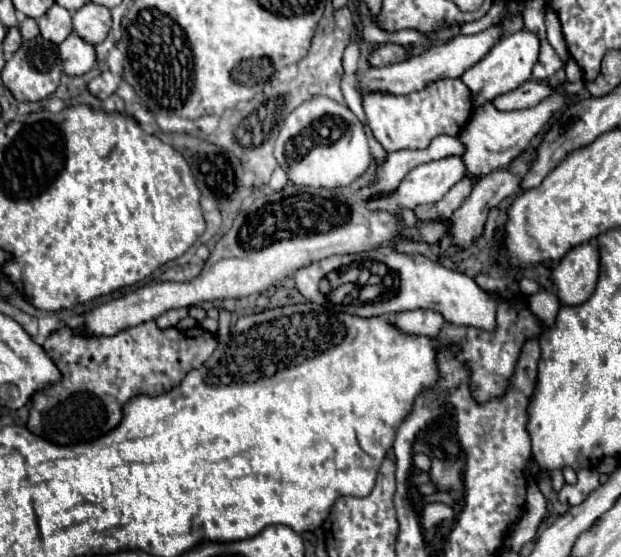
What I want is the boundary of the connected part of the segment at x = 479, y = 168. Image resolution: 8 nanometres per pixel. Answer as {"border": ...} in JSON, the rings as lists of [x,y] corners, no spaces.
{"border":[[[553,93],[551,97],[547,97],[537,107],[531,107],[531,109],[501,113],[493,107],[493,103],[485,103],[477,111],[473,111],[471,119],[459,133],[459,139],[465,145],[465,153],[461,155],[467,169],[465,177],[481,179],[493,171],[505,169],[529,145],[529,141],[543,129],[543,125],[551,119],[551,115],[563,105],[565,105],[565,97],[559,93]]]}

